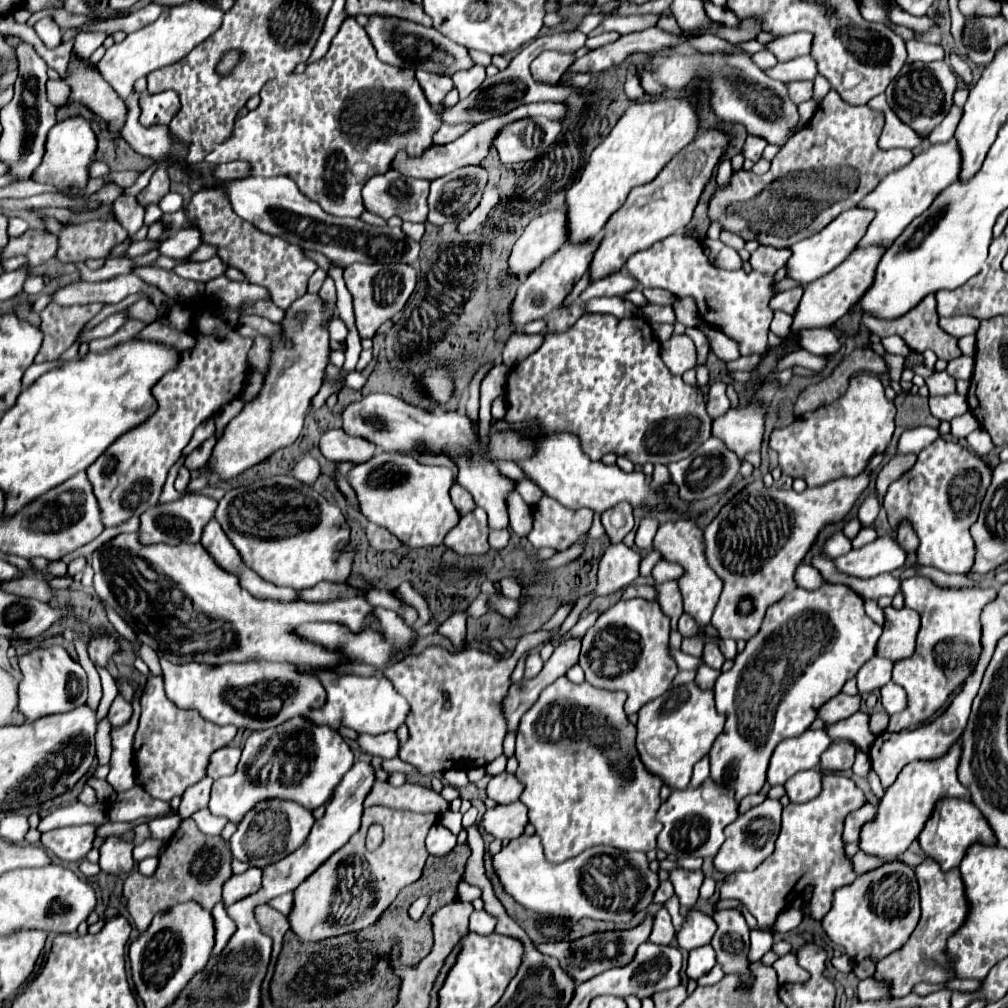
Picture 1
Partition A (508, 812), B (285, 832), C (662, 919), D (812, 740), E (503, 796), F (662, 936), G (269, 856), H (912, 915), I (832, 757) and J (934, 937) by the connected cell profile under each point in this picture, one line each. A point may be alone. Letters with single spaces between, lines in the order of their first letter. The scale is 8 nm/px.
A
B G
C F
D
E
H
I
J

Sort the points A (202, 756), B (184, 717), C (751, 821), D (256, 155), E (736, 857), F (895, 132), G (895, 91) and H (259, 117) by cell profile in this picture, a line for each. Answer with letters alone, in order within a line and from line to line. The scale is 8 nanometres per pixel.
A B
C E
D H
F
G

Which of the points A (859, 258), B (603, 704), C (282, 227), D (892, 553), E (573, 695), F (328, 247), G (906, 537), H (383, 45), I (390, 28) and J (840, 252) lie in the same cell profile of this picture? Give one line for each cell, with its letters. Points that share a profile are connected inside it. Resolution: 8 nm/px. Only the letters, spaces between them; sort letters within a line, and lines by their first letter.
A
B E
C F
D
G
H I
J

